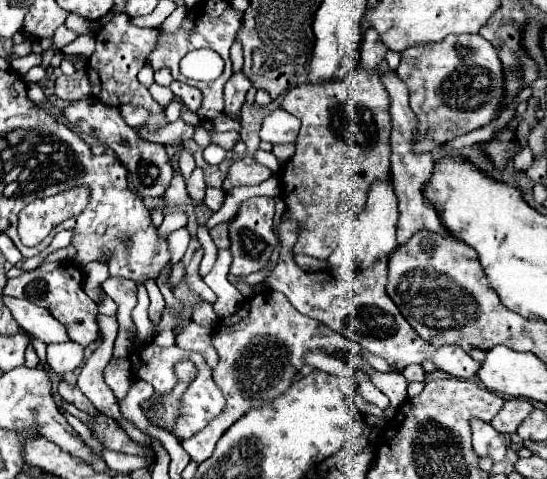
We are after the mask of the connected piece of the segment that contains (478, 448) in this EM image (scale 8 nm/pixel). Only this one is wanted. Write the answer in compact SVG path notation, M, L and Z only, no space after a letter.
M474 419L472 425L472 447L478 457L488 457L492 463L504 461L506 437L498 433L490 423Z

